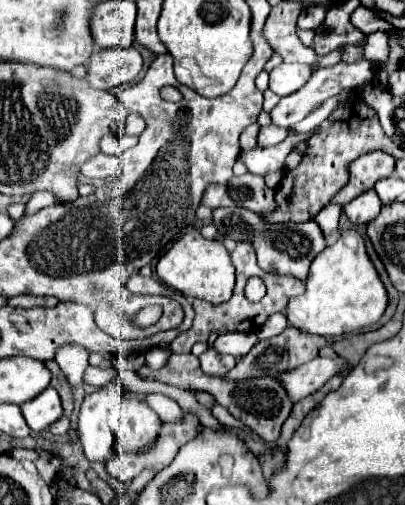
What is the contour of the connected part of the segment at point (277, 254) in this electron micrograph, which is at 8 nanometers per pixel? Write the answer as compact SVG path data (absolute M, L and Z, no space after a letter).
M230 206L230 208L216 208L214 210L214 226L220 230L220 234L232 238L232 240L250 240L258 254L258 266L268 272L276 274L290 274L298 280L306 280L308 268L318 252L326 248L326 238L320 230L320 226L310 222L286 222L286 224L264 224L260 222L258 214L246 208Z

